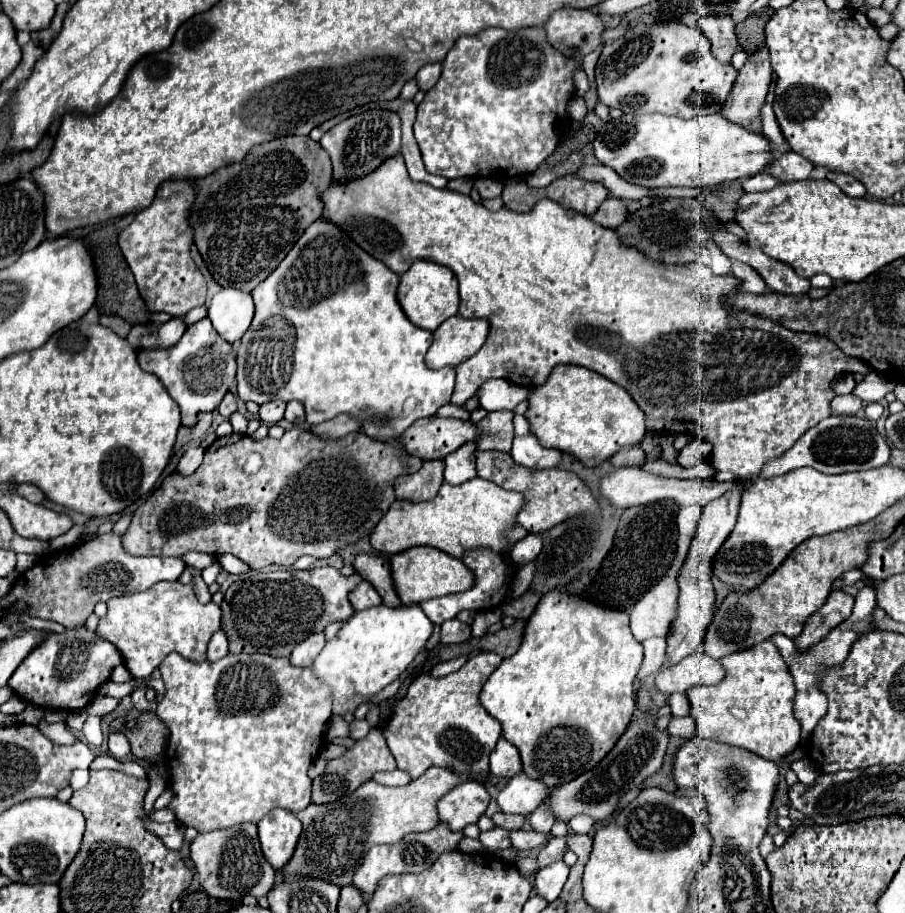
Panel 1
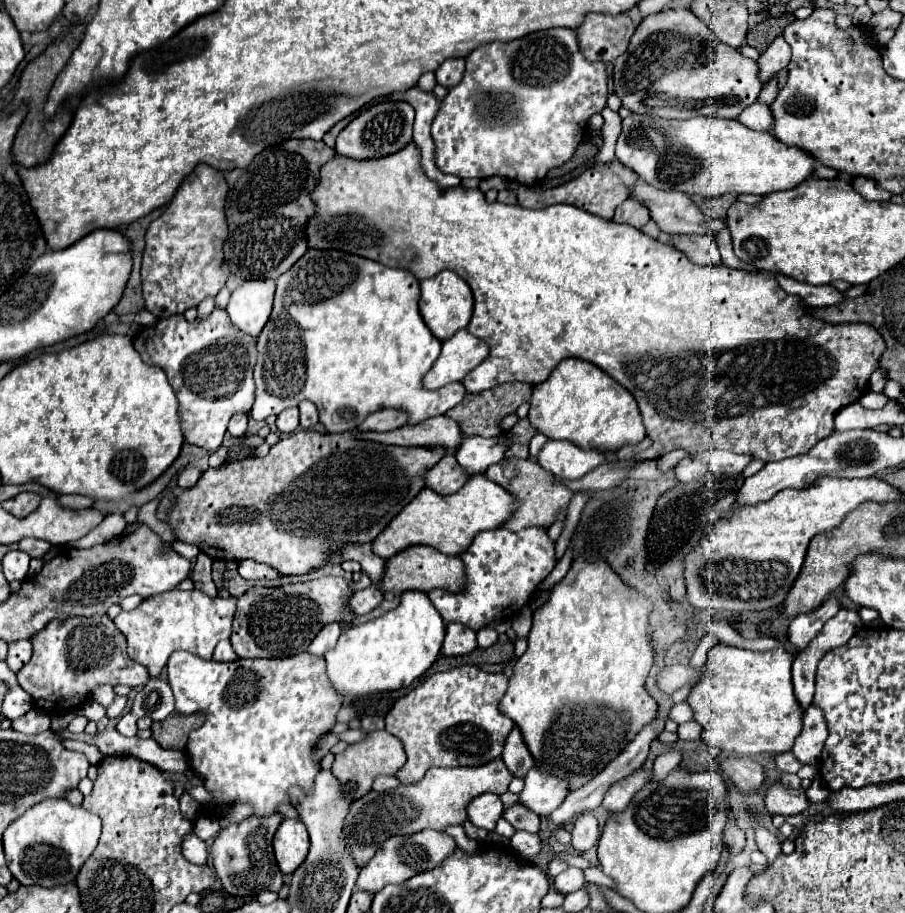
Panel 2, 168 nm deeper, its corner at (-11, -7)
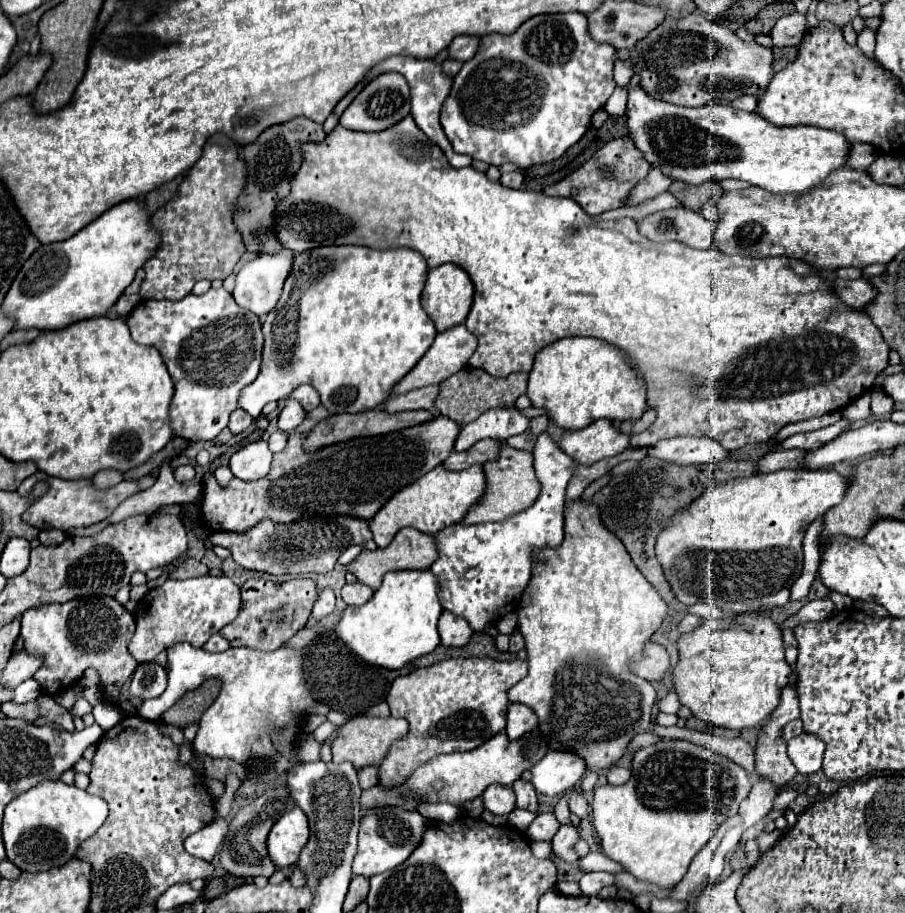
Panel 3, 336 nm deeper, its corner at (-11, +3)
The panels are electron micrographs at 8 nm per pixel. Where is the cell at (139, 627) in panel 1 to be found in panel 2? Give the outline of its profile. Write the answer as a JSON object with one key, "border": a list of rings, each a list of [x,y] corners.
{"border":[[[171,590],[163,596],[143,600],[135,610],[121,612],[115,618],[117,628],[127,636],[127,654],[137,664],[149,670],[149,676],[159,676],[169,656],[175,650],[187,650],[199,658],[211,658],[219,640],[231,636],[231,622],[235,616],[237,598],[209,598],[199,590]]]}

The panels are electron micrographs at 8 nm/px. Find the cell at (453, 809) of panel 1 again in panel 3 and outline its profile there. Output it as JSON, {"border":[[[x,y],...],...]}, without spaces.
{"border":[[[491,784],[483,794],[481,794],[485,810],[493,814],[509,814],[515,808],[515,794],[511,788],[501,786],[501,784]]]}

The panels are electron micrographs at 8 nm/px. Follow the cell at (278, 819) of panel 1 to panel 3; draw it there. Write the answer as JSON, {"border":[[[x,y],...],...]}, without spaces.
{"border":[[[293,808],[283,814],[271,828],[267,838],[267,850],[271,860],[279,866],[291,866],[297,862],[299,852],[309,840],[309,824],[303,810]]]}

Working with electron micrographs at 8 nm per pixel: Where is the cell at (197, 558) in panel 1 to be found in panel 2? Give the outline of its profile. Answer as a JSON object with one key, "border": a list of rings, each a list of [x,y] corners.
{"border":[[[173,542],[173,548],[181,554],[181,556],[185,556],[185,558],[189,558],[189,560],[195,560],[197,558],[197,554],[199,554],[199,548],[195,546],[195,544],[185,544],[185,542]]]}

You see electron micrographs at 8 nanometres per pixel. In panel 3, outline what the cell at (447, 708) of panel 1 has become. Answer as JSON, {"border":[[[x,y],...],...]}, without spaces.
{"border":[[[451,658],[437,662],[429,668],[413,670],[407,676],[399,676],[387,694],[387,704],[391,708],[391,714],[399,714],[409,722],[409,734],[395,742],[391,746],[385,760],[379,764],[379,784],[395,786],[401,780],[409,778],[413,770],[427,762],[427,758],[433,758],[435,754],[451,754],[451,752],[467,752],[481,744],[485,744],[489,738],[505,730],[507,720],[507,690],[517,684],[527,674],[527,662],[525,660],[513,660],[513,662],[499,662],[491,658]]]}

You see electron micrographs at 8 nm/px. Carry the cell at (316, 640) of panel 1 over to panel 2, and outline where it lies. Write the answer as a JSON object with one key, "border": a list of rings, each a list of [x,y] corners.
{"border":[[[325,624],[319,634],[315,636],[315,640],[309,646],[309,652],[315,656],[323,656],[327,650],[331,650],[337,644],[337,638],[341,634],[341,626],[339,624]]]}

